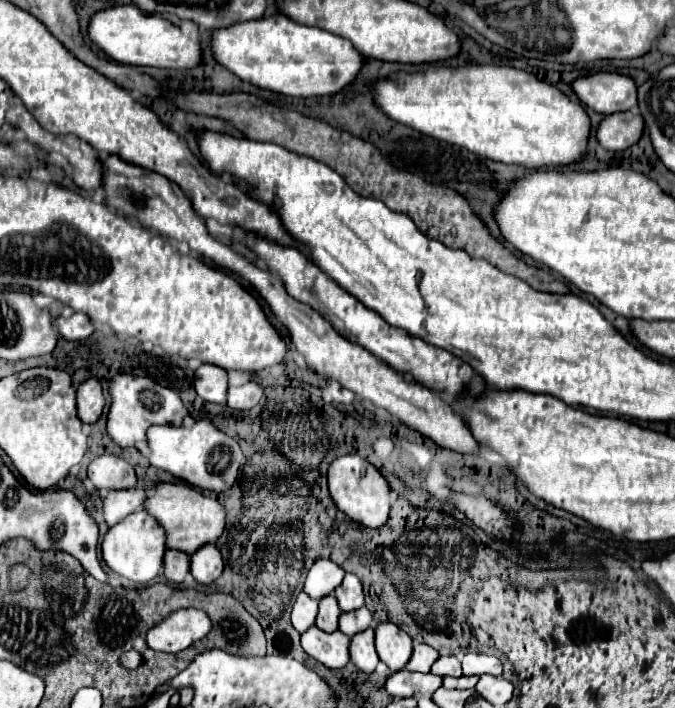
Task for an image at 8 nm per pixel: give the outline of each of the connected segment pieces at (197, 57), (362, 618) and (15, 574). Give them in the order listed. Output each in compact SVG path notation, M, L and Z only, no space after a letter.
M114 6L94 14L88 26L90 38L116 62L132 66L152 66L152 68L174 68L188 70L202 62L202 36L194 22L176 20L172 22L146 14L138 6Z
M358 608L354 612L342 612L340 618L340 630L348 636L354 636L358 632L364 632L372 622L372 614L368 612L368 608Z
M14 566L10 572L12 590L22 590L22 586L26 586L28 578L30 578L30 570L26 566Z

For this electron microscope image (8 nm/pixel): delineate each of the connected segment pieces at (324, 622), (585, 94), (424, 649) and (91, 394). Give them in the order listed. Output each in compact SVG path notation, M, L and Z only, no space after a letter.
M326 596L322 598L320 602L320 610L318 610L318 616L316 616L316 626L320 630L326 630L328 634L330 632L336 632L338 630L338 618L340 618L340 606L336 602L334 596Z
M598 72L592 76L578 78L572 88L588 108L606 116L614 112L626 112L638 106L638 86L634 78L624 74Z
M414 644L414 654L410 662L406 664L406 670L410 672L430 672L430 666L438 660L438 652L426 644Z
M88 378L78 388L78 416L84 424L94 424L104 410L104 392L98 378Z

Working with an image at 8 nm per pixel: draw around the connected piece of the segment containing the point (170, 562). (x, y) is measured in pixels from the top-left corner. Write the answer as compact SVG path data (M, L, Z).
M168 550L166 562L164 562L164 576L170 582L180 584L180 582L184 582L188 572L190 572L190 556L180 550Z

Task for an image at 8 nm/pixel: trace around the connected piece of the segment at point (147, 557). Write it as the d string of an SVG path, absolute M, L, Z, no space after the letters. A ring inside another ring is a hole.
M138 510L136 514L126 516L120 524L112 526L102 542L102 558L108 564L108 568L130 582L140 584L146 584L160 576L164 552L166 552L166 530L146 510Z

